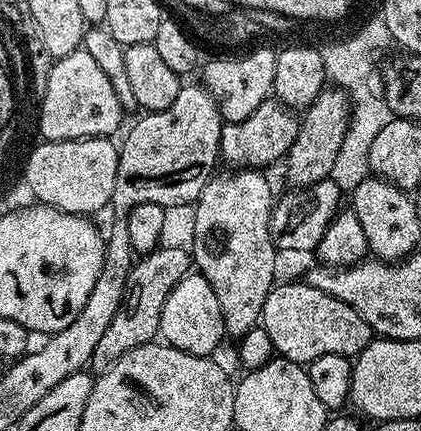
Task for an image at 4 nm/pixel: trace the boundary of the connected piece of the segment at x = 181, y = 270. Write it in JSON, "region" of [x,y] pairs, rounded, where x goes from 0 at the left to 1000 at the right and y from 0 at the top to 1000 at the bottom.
{"region":[[[380,571],[361,585],[333,592],[314,610],[287,710],[278,719],[278,729],[268,729],[268,747],[259,747],[249,777],[240,782],[240,794],[230,794],[230,812],[221,812],[221,831],[211,847],[219,865],[233,868],[254,861],[309,807],[356,798],[378,780],[382,719],[392,719],[392,691],[401,691],[411,664],[420,664],[420,654],[430,654],[430,645],[447,638],[456,622],[458,596],[442,573],[394,575],[394,571]]]}

